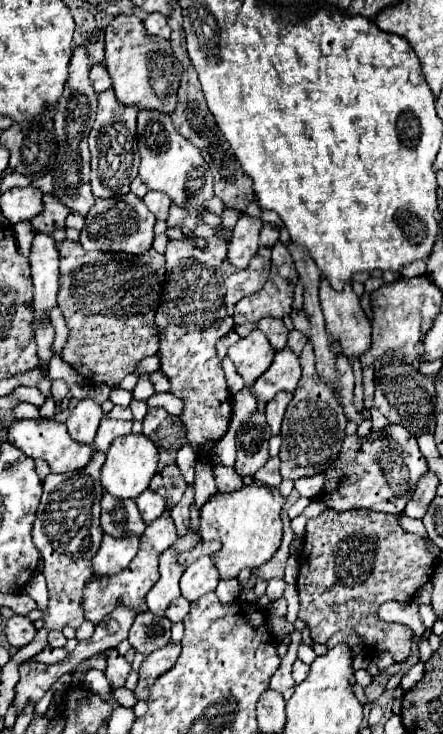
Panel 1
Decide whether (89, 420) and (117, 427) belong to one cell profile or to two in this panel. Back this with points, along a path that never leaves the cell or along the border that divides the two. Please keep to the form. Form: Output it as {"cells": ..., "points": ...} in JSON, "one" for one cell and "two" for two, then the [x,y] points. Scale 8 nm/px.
{"cells":"two","points":[[94,445],[95,436],[99,424],[101,423],[101,420],[105,417]]}

